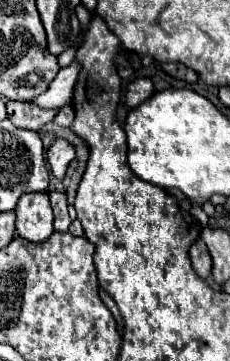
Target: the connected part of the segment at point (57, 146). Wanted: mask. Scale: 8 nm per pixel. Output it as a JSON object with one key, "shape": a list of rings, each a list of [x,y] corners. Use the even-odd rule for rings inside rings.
{"shape":[[[56,138],[52,142],[52,146],[48,148],[48,164],[50,164],[50,170],[56,178],[64,178],[66,176],[66,168],[68,168],[68,162],[74,158],[74,148],[68,140],[64,138]]]}

